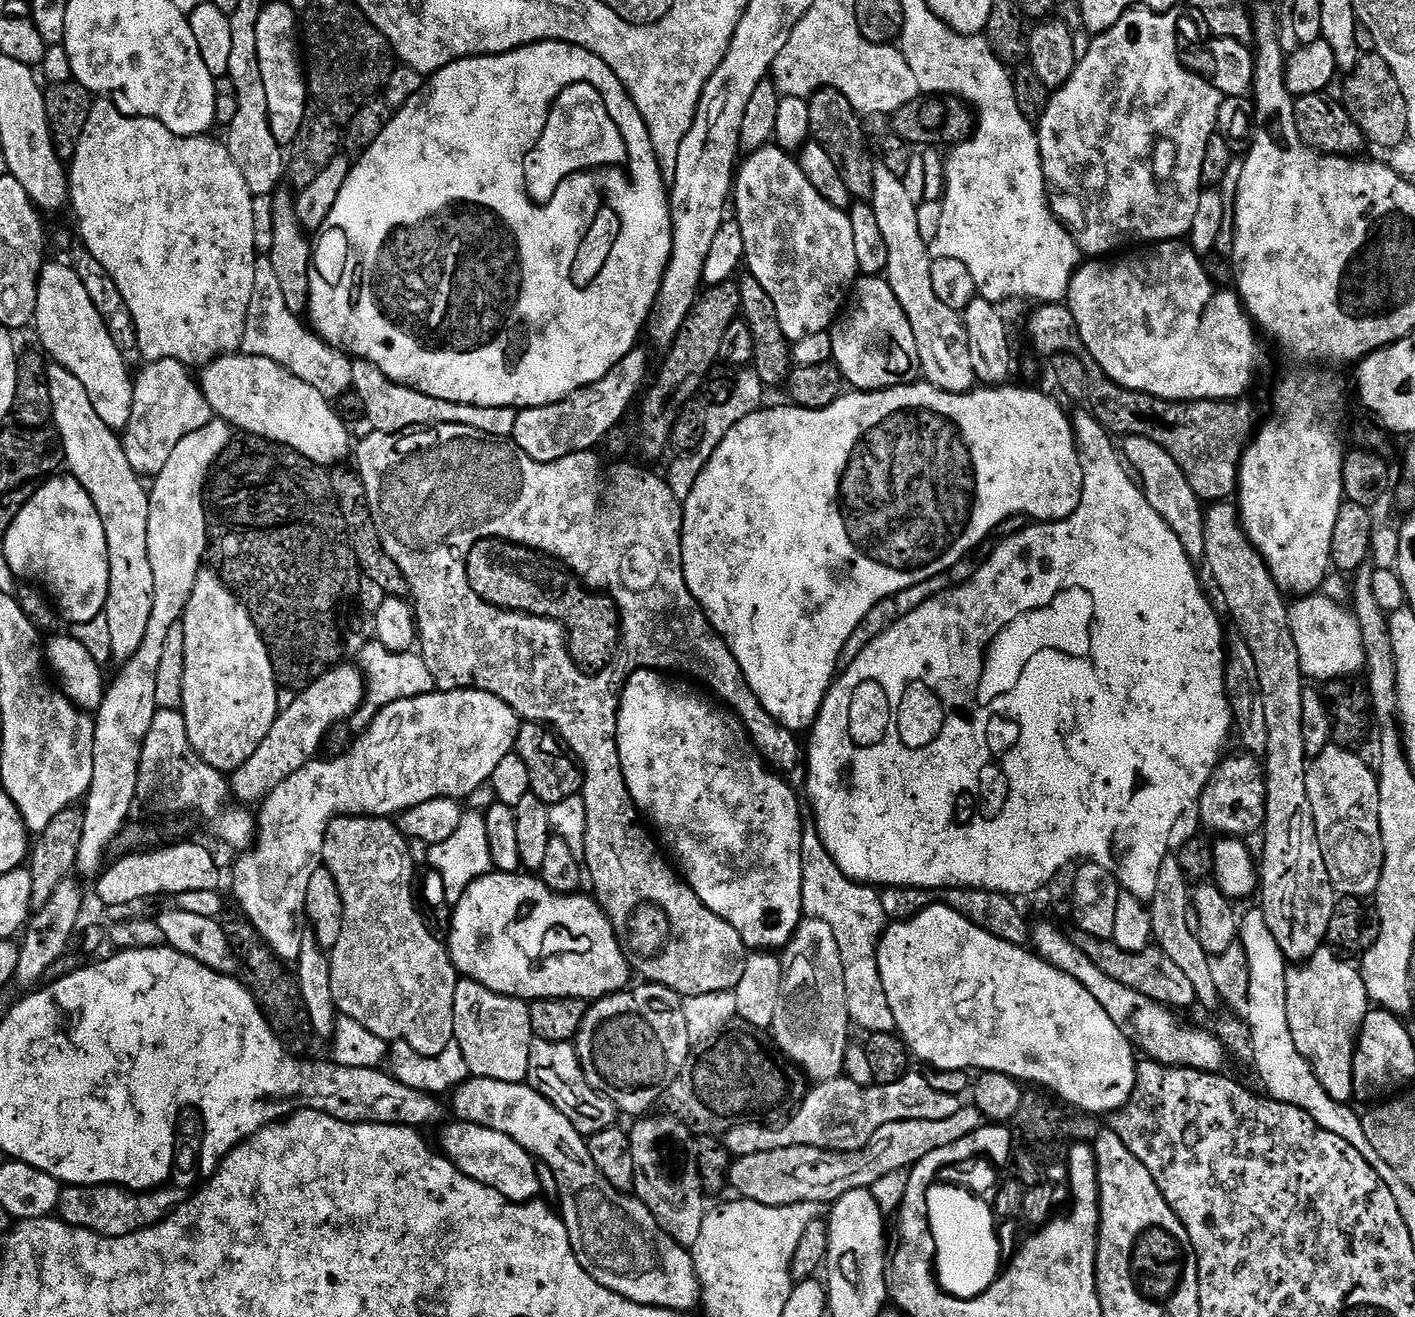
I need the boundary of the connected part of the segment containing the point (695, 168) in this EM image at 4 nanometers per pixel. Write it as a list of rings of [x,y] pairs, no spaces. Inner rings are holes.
[[[708,92],[704,99],[700,101],[699,110],[696,112],[695,122],[683,139],[682,146],[679,147],[678,162],[672,173],[674,182],[670,184],[669,208],[672,216],[672,257],[668,259],[668,268],[664,271],[664,280],[660,284],[660,292],[656,296],[656,304],[652,307],[650,323],[647,325],[647,335],[652,335],[652,340],[656,344],[668,346],[675,341],[680,328],[684,325],[684,320],[696,307],[696,301],[702,292],[704,284],[703,268],[710,255],[710,246],[713,245],[714,238],[726,222],[726,204],[730,202],[730,197],[734,188],[735,173],[740,156],[740,136],[742,121],[744,116],[732,116],[732,120],[724,120],[724,112],[720,112],[720,100]]]

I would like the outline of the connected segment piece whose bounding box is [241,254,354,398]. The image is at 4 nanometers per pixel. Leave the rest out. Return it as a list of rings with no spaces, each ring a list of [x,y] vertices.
[[[259,255],[255,264],[254,298],[251,299],[241,353],[268,357],[288,368],[308,385],[319,388],[324,396],[337,398],[336,396],[351,389],[354,362],[340,349],[324,343],[301,322],[299,315],[294,314],[286,303],[270,256]]]

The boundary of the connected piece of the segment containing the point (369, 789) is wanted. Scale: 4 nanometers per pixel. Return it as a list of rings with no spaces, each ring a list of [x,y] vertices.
[[[470,688],[467,691],[435,690],[420,696],[409,696],[386,705],[373,716],[376,717],[373,718],[368,732],[362,733],[353,742],[352,749],[349,752],[344,752],[341,756],[334,757],[333,760],[311,759],[308,764],[302,766],[296,773],[290,774],[285,781],[282,781],[259,805],[258,831],[254,839],[256,849],[249,856],[241,855],[235,862],[240,866],[240,888],[244,888],[244,892],[252,892],[252,904],[256,904],[256,908],[260,908],[260,917],[264,928],[268,928],[268,932],[276,932],[276,928],[291,928],[293,931],[297,931],[298,920],[296,915],[301,915],[304,899],[306,898],[306,890],[310,886],[310,874],[314,874],[314,870],[318,866],[318,850],[323,849],[324,835],[328,833],[328,825],[337,816],[347,814],[349,816],[392,818],[403,812],[404,809],[413,808],[415,804],[421,804],[427,800],[437,800],[443,796],[449,796],[451,800],[459,801],[461,799],[460,796],[470,795],[479,784],[487,785],[493,770],[498,766],[498,762],[502,762],[502,758],[513,755],[516,747],[516,736],[520,732],[522,723],[521,717],[516,715],[516,711],[506,701],[489,692],[483,692],[480,688]]]

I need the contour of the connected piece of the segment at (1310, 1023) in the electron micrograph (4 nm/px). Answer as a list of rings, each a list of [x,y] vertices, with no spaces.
[[[1325,946],[1320,949],[1319,952],[1315,952],[1310,959],[1303,961],[1299,966],[1289,967],[1288,973],[1286,974],[1286,1018],[1290,1018],[1290,1032],[1294,1038],[1294,1044],[1298,1046],[1298,1050],[1301,1052],[1306,1059],[1308,1059],[1309,1064],[1312,1065],[1313,1072],[1317,1076],[1320,1084],[1324,1087],[1326,1094],[1331,1097],[1339,1105],[1347,1105],[1348,1099],[1354,1096],[1354,1089],[1356,1083],[1352,1075],[1354,1074],[1354,1054],[1356,1053],[1356,1037],[1360,1035],[1360,1028],[1364,1025],[1364,1019],[1366,1014],[1370,1011],[1370,1001],[1368,999],[1368,991],[1364,985],[1364,977],[1362,975],[1361,969],[1356,968],[1352,964],[1347,964],[1331,947]]]

